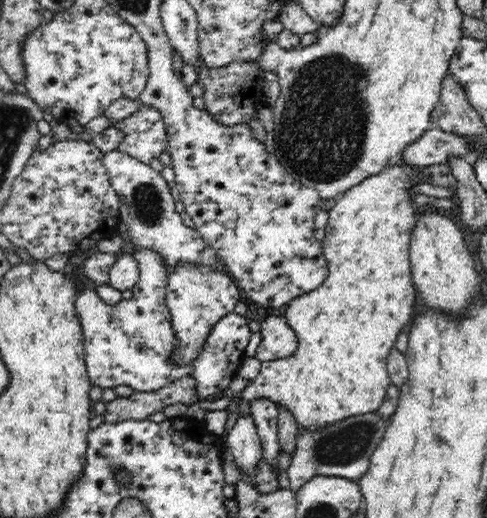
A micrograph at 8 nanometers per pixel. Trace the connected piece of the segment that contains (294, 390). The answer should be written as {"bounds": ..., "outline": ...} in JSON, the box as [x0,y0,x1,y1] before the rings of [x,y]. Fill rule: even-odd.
{"bounds":[244,159,429,430],"outline":[[[405,159],[396,165],[390,163],[382,173],[336,198],[321,241],[329,265],[328,275],[318,289],[293,299],[283,313],[298,336],[297,350],[289,358],[261,362],[259,375],[244,390],[246,400],[266,398],[279,403],[292,412],[300,428],[308,430],[325,427],[350,416],[376,412],[382,405],[391,384],[386,357],[416,311],[409,243],[414,226],[425,212],[414,203],[418,194],[415,187],[429,183],[423,169],[410,165]]]}

